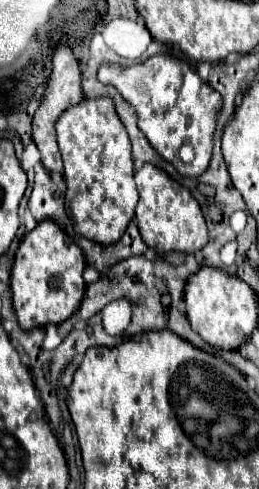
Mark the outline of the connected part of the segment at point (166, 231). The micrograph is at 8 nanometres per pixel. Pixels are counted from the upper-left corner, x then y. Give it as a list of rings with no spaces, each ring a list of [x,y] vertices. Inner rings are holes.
[[[144,163],[136,171],[134,181],[140,193],[140,201],[136,207],[136,223],[140,235],[144,237],[144,243],[160,255],[170,251],[198,253],[206,245],[208,233],[206,233],[202,209],[198,201],[192,197],[192,193],[186,187],[182,187],[178,181],[174,181],[166,171],[148,163]]]

